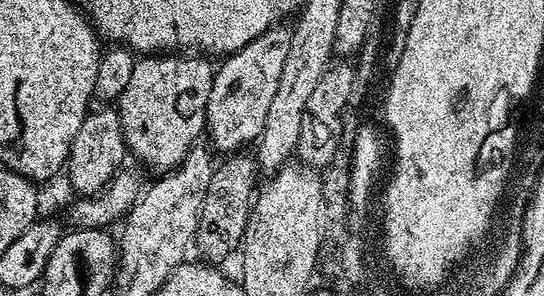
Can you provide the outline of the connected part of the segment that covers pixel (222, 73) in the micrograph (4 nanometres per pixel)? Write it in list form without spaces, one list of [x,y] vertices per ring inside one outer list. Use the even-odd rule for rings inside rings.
[[[286,26],[270,27],[261,37],[249,41],[249,45],[226,56],[220,62],[223,64],[215,67],[213,89],[209,89],[207,102],[205,135],[211,138],[210,146],[216,152],[238,152],[246,148],[243,147],[246,143],[254,144],[262,135],[273,93],[277,93],[277,85],[281,85],[281,69],[285,66],[290,40],[291,33]]]

